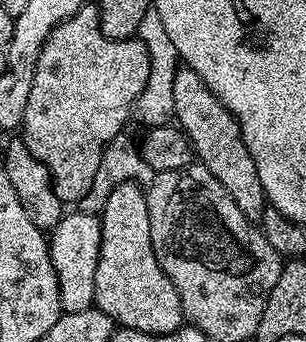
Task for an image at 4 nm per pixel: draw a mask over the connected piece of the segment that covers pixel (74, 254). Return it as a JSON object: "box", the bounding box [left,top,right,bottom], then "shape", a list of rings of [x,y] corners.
{"box":[48,209,101,314],"shape":[[[80,209],[62,214],[60,222],[48,236],[51,265],[59,281],[61,310],[64,314],[83,313],[94,306],[95,271],[99,265],[101,249],[101,220],[97,215],[88,215]]]}

